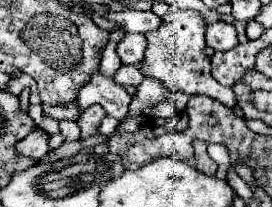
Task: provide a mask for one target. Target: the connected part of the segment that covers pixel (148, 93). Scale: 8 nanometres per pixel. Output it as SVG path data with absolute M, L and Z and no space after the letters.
M144 77L144 81L138 85L138 93L132 101L132 111L128 115L140 115L146 105L156 105L160 101L166 101L164 85L152 77Z

